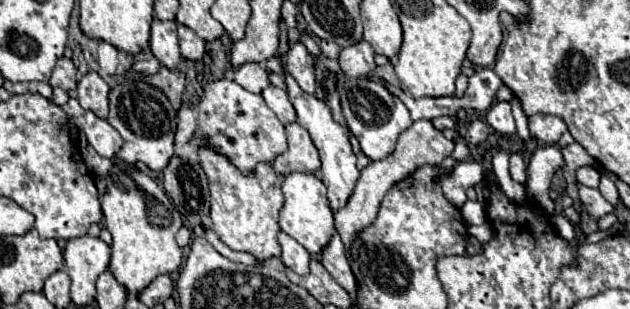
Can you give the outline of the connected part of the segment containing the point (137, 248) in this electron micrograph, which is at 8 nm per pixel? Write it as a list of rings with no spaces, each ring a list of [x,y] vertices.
[[[120,158],[112,160],[106,176],[106,192],[100,200],[104,212],[104,226],[112,234],[110,272],[126,286],[128,292],[142,292],[160,274],[172,274],[182,264],[182,248],[176,244],[176,232],[182,218],[166,192],[146,174]]]

